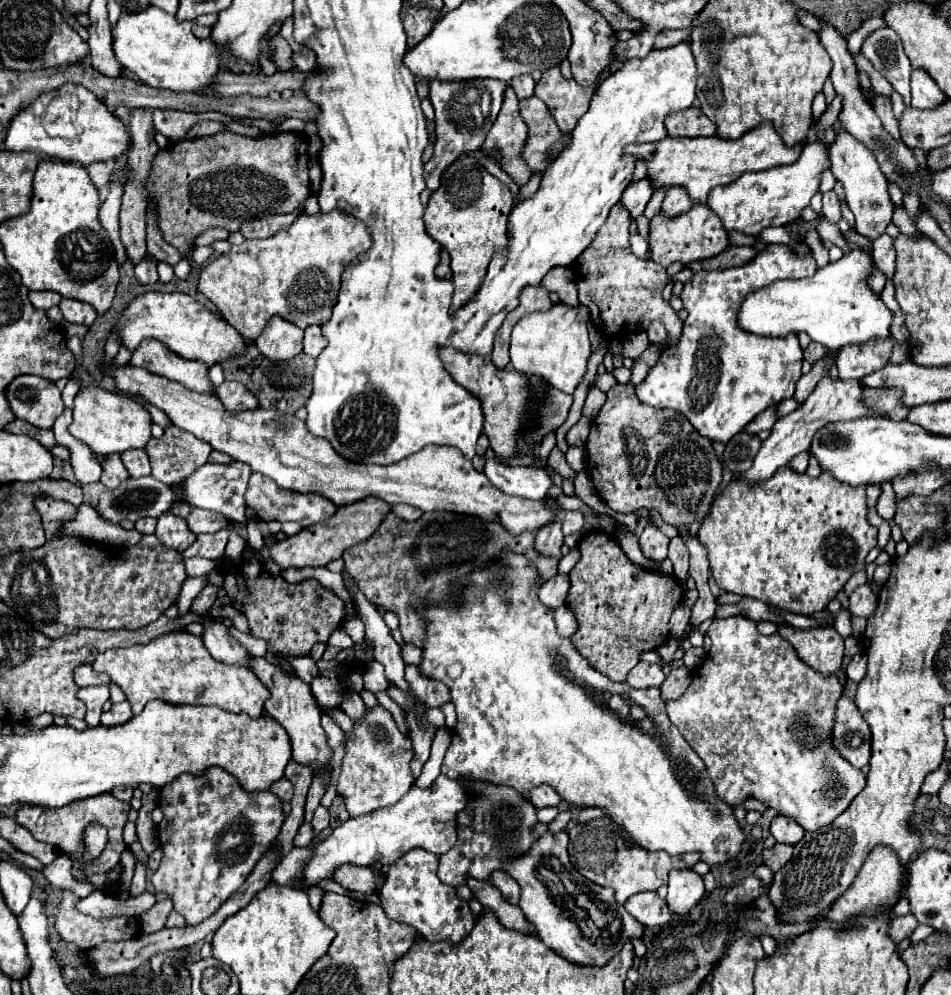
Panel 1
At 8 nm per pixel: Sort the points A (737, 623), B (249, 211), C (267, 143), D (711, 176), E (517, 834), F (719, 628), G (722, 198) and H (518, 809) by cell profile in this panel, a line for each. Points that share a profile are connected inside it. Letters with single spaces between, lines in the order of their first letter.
A F
B C
D
E H
G

